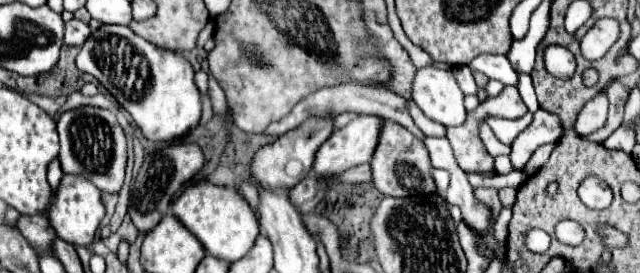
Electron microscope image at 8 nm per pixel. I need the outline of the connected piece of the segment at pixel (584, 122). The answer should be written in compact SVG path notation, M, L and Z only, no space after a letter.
M597 94L579 112L575 130L579 130L583 136L587 136L593 130L601 130L605 126L605 122L607 122L607 98L605 98L605 94Z

